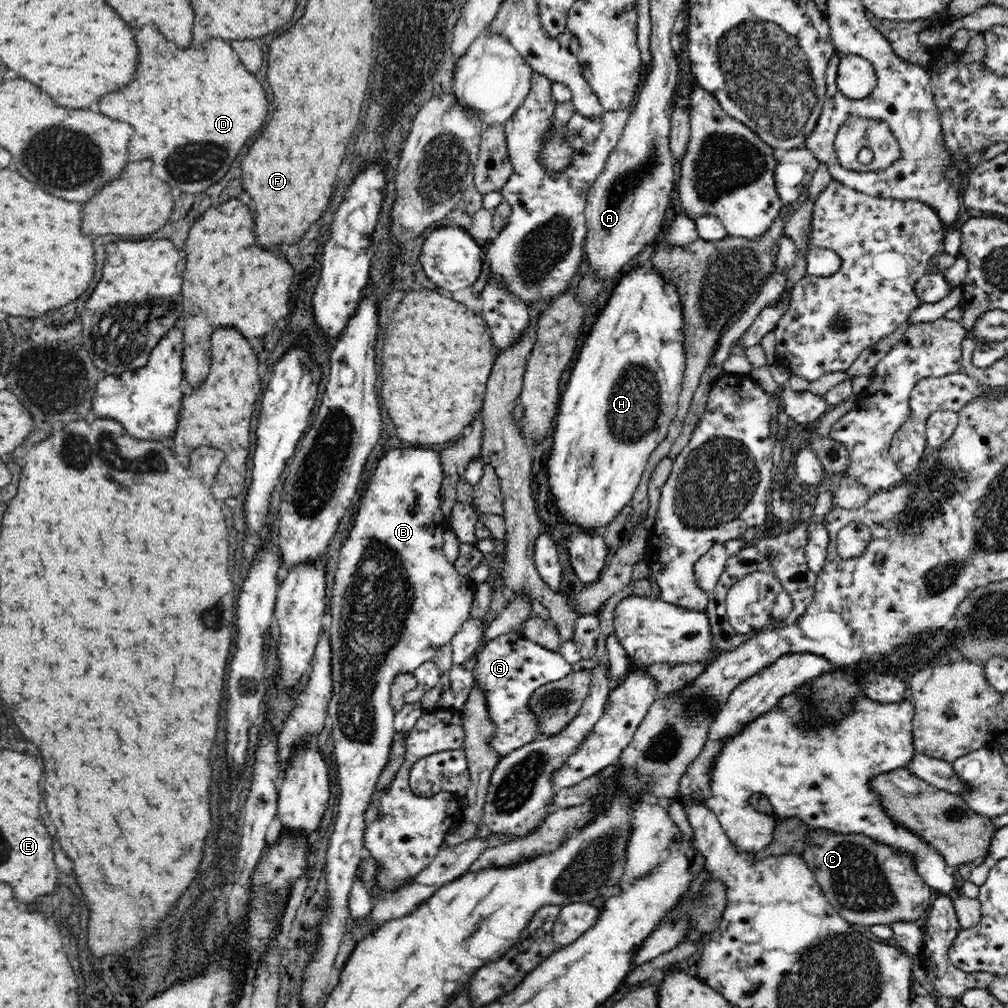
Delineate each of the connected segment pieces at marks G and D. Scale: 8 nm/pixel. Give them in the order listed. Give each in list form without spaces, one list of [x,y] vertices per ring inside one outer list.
[[[498,583],[491,587],[488,584],[478,584],[474,587],[474,601],[470,608],[470,616],[462,628],[458,630],[451,641],[453,646],[453,664],[465,663],[470,658],[476,659],[474,666],[474,684],[484,691],[486,703],[488,703],[488,713],[490,720],[496,727],[496,734],[490,740],[490,747],[498,751],[500,756],[534,742],[534,738],[541,734],[539,732],[537,718],[528,708],[529,698],[532,693],[543,684],[551,683],[574,671],[574,667],[559,652],[552,652],[543,648],[541,644],[536,644],[524,638],[518,632],[504,633],[486,644],[481,644],[483,632],[486,630],[486,623],[481,620],[477,623],[479,615],[486,613],[490,599],[494,594],[494,588],[498,588]]]
[[[146,24],[136,32],[136,44],[140,54],[134,80],[122,90],[102,96],[98,102],[100,112],[134,126],[134,136],[128,140],[130,160],[150,160],[152,172],[172,188],[192,194],[202,192],[228,172],[242,144],[264,124],[268,110],[266,94],[260,82],[240,64],[238,58],[234,60],[234,56],[230,58],[228,54],[218,58],[192,48],[176,48],[176,44],[168,42],[152,24]]]

